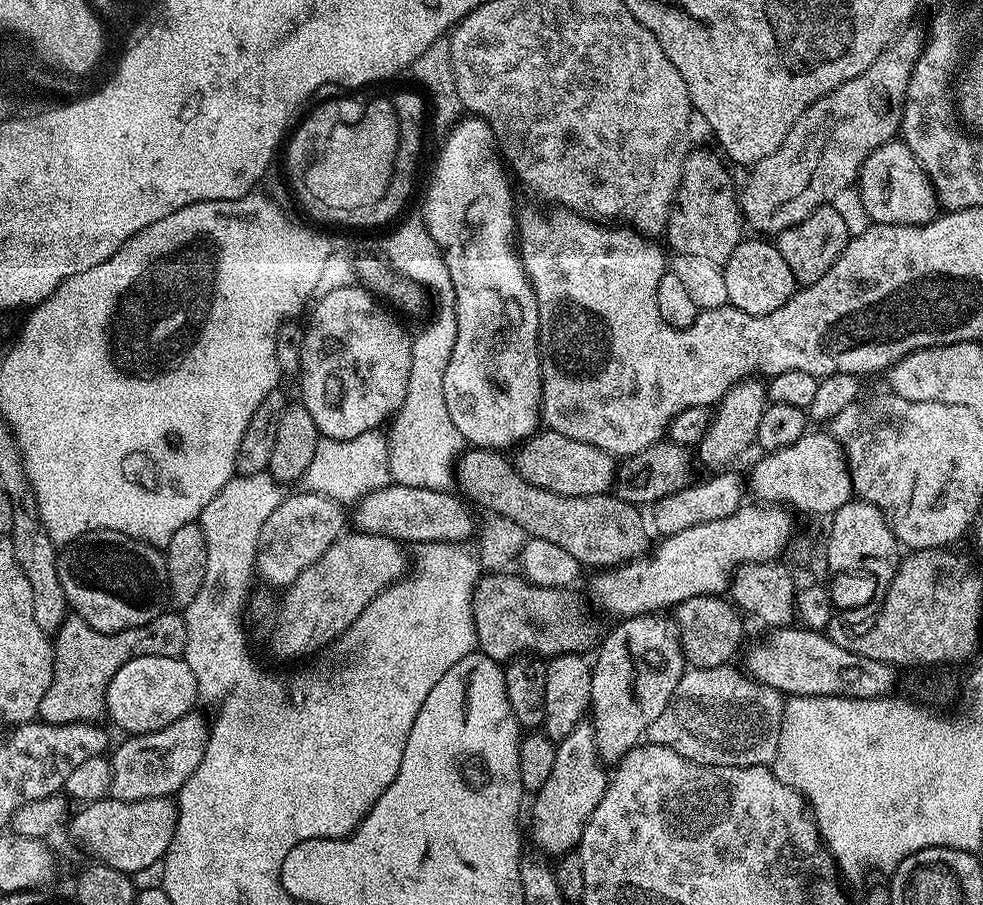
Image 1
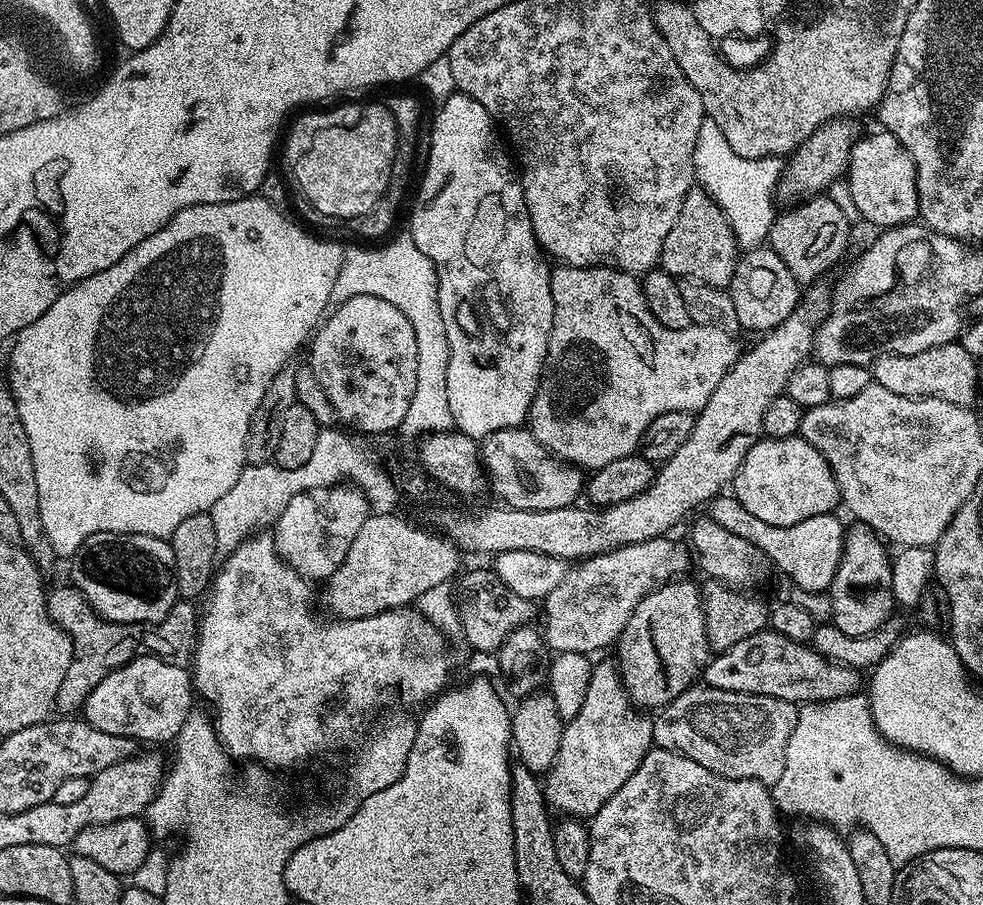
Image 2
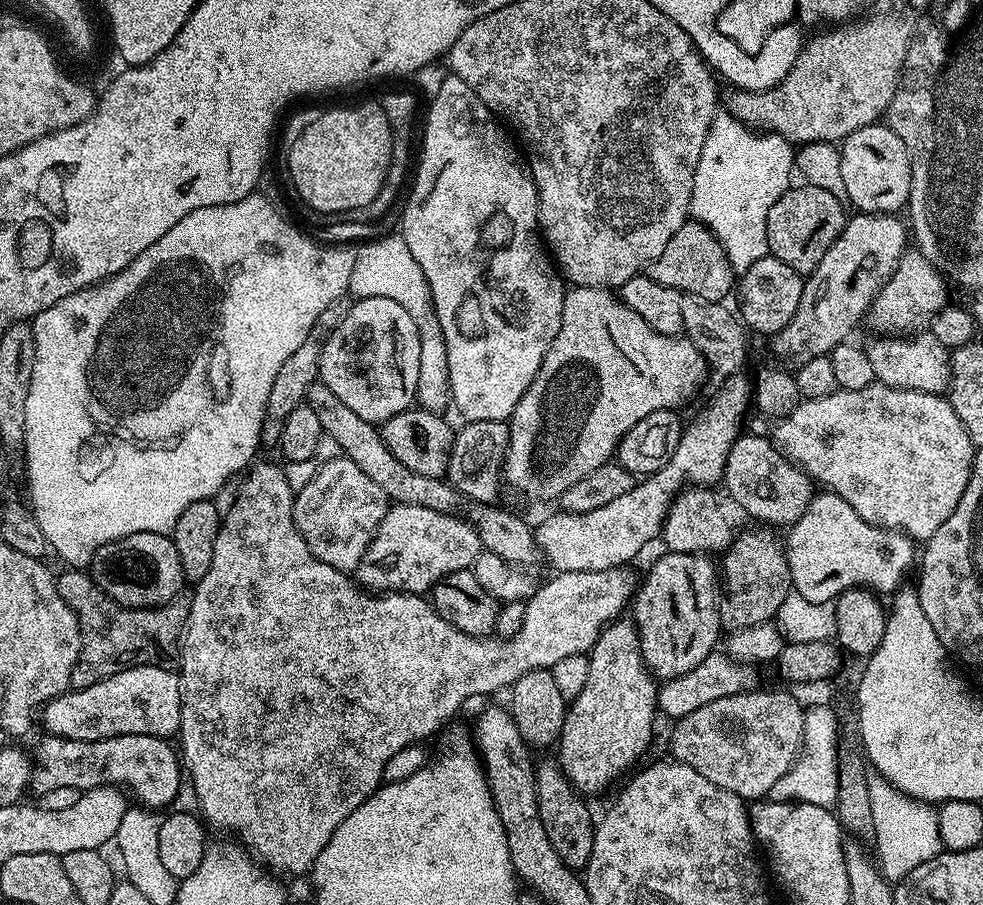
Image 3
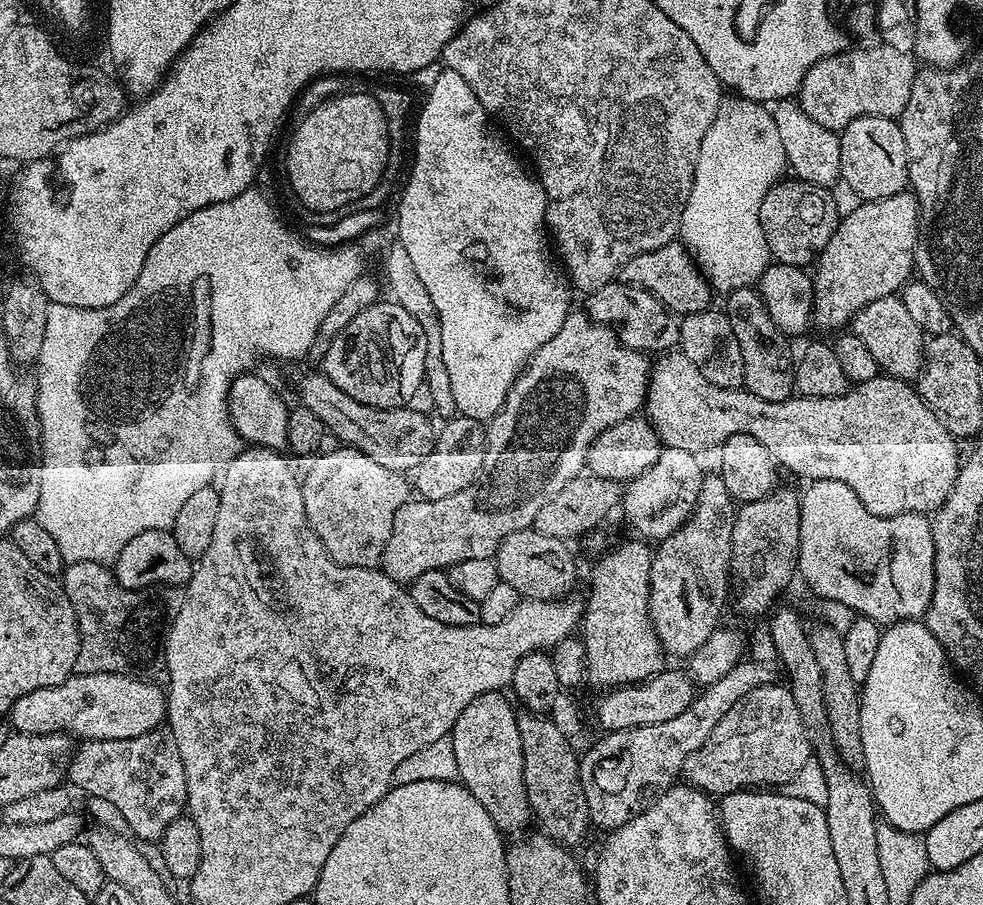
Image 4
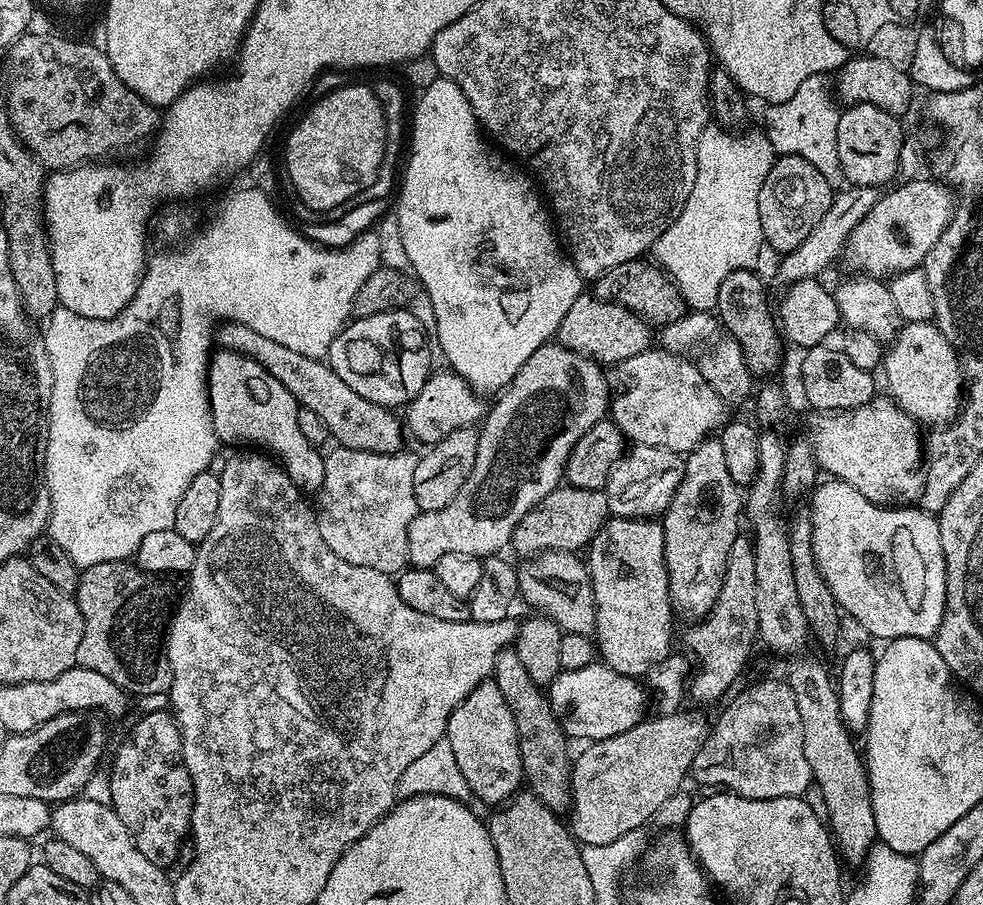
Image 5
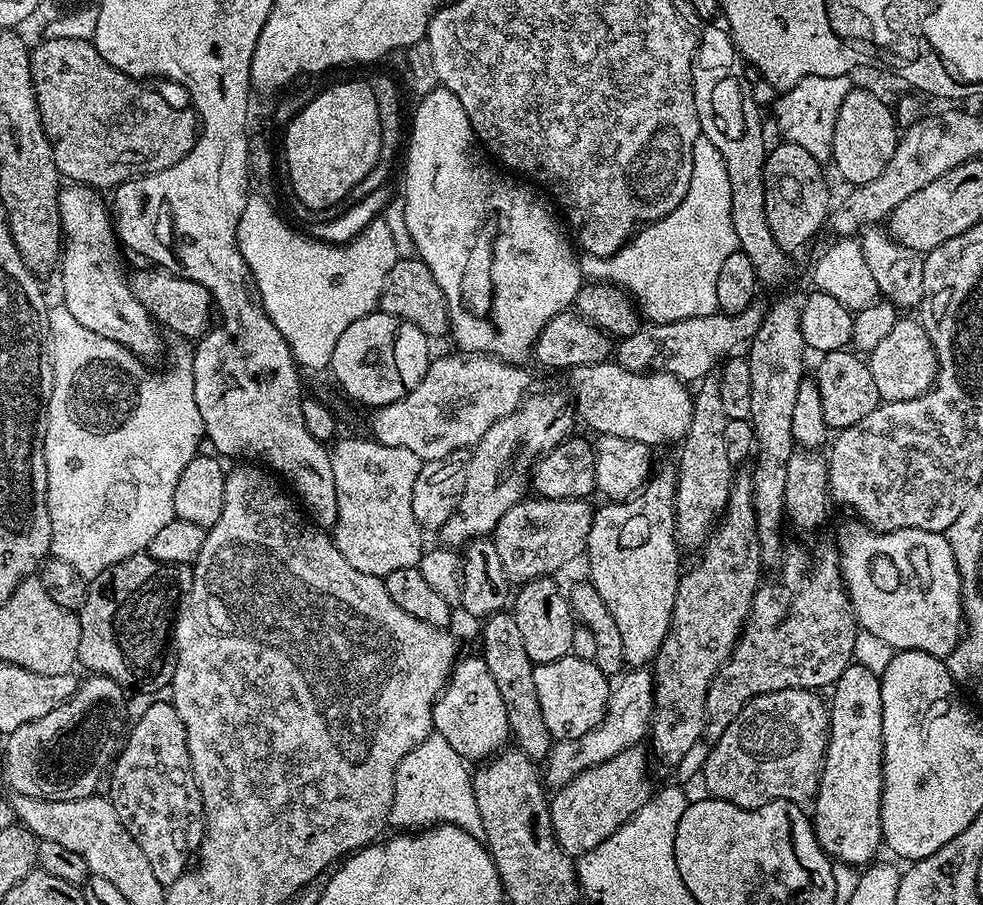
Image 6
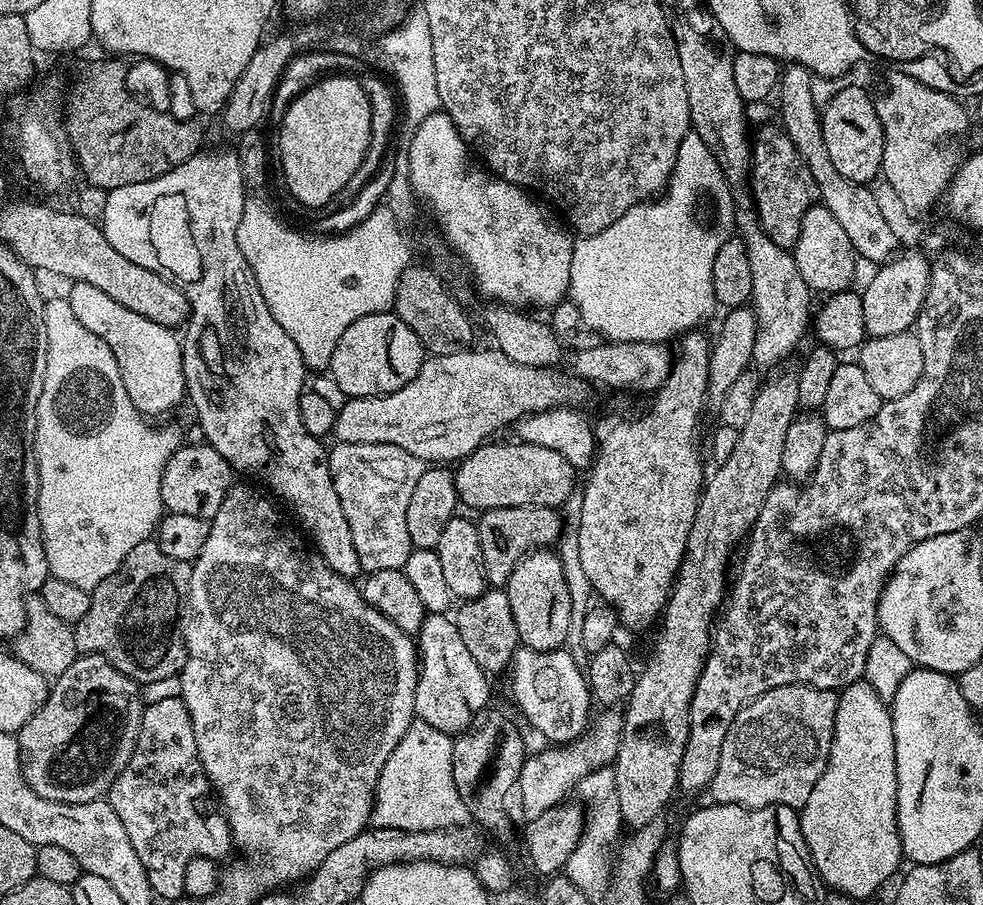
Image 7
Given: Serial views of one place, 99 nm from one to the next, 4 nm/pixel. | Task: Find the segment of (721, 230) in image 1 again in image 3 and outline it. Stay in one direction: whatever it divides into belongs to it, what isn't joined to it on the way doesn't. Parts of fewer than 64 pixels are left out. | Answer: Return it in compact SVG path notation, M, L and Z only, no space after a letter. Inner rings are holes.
M695 222L682 225L678 234L666 242L666 250L662 250L656 261L648 265L646 272L654 278L654 282L662 282L662 286L670 286L679 292L689 292L707 300L723 301L724 295L734 288L734 273L726 250L705 224Z

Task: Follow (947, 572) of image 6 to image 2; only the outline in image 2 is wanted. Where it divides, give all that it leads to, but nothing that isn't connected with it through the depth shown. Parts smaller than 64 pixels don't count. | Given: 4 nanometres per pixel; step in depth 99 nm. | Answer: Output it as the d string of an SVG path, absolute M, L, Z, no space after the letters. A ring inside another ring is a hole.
M721 494L711 501L710 518L718 522L731 534L744 538L762 554L766 554L771 567L776 568L788 580L793 580L795 587L802 591L827 593L832 584L834 574L838 570L838 562L842 558L846 528L840 525L836 514L818 514L817 517L806 518L790 526L767 525L742 506L732 494Z

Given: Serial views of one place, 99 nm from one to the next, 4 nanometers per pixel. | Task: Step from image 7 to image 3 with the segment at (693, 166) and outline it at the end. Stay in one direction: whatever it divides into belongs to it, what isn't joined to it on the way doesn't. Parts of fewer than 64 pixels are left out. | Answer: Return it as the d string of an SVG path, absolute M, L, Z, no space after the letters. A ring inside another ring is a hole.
M726 110L717 111L710 122L710 130L706 134L702 154L694 170L690 216L695 223L705 224L716 235L726 250L733 273L742 274L750 270L758 258L769 255L766 218L770 214L770 206L774 206L774 202L778 202L778 198L782 198L782 194L793 183L792 176L794 177L792 141L782 138L777 132L753 130Z

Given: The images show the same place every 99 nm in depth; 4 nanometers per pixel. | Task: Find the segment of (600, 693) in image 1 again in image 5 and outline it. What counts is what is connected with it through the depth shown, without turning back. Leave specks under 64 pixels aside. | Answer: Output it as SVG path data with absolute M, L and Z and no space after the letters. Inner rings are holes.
M709 438L704 440L692 452L687 453L684 462L684 477L678 486L678 490L674 494L674 498L670 502L670 506L662 513L662 523L664 526L664 549L666 550L666 570L668 571L668 589L670 590L670 598L672 599L672 607L675 615L680 616L684 622L695 622L703 620L707 616L708 611L714 606L714 602L718 598L718 594L722 590L722 582L724 581L724 571L726 570L726 562L730 554L730 546L734 546L737 536L741 535L740 520L742 524L742 488L737 485L730 473L726 470L726 457L722 454L722 442L719 438Z

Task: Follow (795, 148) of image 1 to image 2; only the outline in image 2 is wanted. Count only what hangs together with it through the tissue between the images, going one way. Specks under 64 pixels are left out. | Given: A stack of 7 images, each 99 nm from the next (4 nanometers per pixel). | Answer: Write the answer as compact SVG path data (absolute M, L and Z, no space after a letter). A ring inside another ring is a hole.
M841 118L826 122L810 138L806 138L795 152L787 157L784 171L780 173L780 180L775 189L775 199L781 200L781 205L791 206L801 200L823 193L833 182L841 179L848 171L848 159L852 147L856 145L858 131L857 121L852 118Z

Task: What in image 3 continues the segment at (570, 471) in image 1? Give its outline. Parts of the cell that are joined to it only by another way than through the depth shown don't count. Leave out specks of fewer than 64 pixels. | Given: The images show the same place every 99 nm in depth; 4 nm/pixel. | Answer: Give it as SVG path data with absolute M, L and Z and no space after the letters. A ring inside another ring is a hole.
M470 420L452 437L446 480L469 501L491 504L502 489L504 455L508 449L508 425L502 420Z

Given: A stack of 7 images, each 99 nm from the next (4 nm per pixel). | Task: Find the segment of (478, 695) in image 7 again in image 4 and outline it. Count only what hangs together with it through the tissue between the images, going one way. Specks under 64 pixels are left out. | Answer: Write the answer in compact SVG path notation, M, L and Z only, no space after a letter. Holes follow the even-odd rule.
M503 691L484 692L478 698L474 698L474 702L470 702L470 706L466 706L466 710L462 710L462 714L458 714L458 722L454 722L450 739L454 746L454 758L458 758L459 783L468 788L470 794L474 794L474 798L478 798L478 802L482 802L482 807L486 809L486 814L490 814L494 818L494 822L500 827L501 833L509 834L508 832L512 832L511 834L520 834L529 827L529 825L527 826L528 823L533 823L534 817L532 814L532 804L528 800L528 791L526 790L526 778L524 777L524 739L516 725L517 709L515 707L512 708L513 701L511 699L508 701L504 695Z

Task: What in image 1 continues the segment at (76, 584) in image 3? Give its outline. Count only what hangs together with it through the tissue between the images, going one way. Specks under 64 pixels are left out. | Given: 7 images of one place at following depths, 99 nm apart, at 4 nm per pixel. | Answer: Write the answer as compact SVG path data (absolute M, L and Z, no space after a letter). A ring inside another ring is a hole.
M165 610L158 618L121 632L94 630L81 616L69 615L54 633L54 674L50 690L40 703L39 719L45 724L91 724L106 712L106 690L110 678L123 664L139 656L179 656L186 650L186 622L176 610Z

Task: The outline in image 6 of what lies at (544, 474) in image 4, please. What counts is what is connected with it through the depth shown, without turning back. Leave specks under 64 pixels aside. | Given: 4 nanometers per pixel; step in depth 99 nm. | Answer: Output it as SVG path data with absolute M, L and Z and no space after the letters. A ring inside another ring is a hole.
M535 392L525 396L515 412L496 420L494 426L490 426L490 430L486 430L486 434L482 434L480 441L471 449L472 456L467 457L466 486L458 506L438 529L441 545L456 550L470 540L491 537L492 531L498 526L498 518L502 518L510 506L525 499L537 460L573 435L574 412L571 407L564 408L563 394Z

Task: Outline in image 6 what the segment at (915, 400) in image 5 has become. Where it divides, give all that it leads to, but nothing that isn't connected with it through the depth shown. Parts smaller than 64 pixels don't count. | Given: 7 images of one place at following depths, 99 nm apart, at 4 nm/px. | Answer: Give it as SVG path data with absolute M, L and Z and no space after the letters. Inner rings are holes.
M897 319L894 330L890 330L890 334L886 334L886 338L882 338L882 342L878 342L878 346L874 346L874 350L867 353L866 359L870 374L874 374L874 383L878 385L878 394L881 401L918 398L924 392L930 391L935 385L936 371L938 370L936 352L932 349L930 338L926 334L926 330L921 326L919 319Z

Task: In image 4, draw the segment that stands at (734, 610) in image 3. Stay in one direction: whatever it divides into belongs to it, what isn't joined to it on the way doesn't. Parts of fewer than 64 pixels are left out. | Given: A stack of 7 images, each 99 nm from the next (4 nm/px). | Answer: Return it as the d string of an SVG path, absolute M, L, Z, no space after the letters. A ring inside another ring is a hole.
M777 486L766 497L737 507L731 542L731 566L735 576L732 596L742 613L758 616L766 611L766 614L792 578L795 579L799 559L800 492L797 489Z

